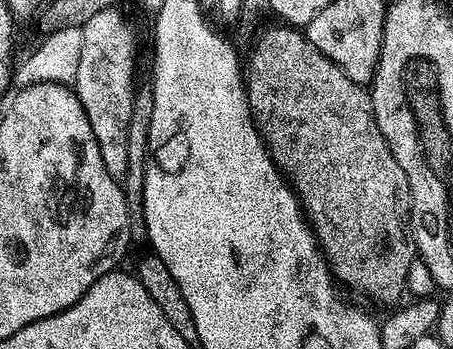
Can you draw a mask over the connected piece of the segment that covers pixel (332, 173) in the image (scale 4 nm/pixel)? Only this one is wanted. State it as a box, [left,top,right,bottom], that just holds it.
[245,25,416,303]

